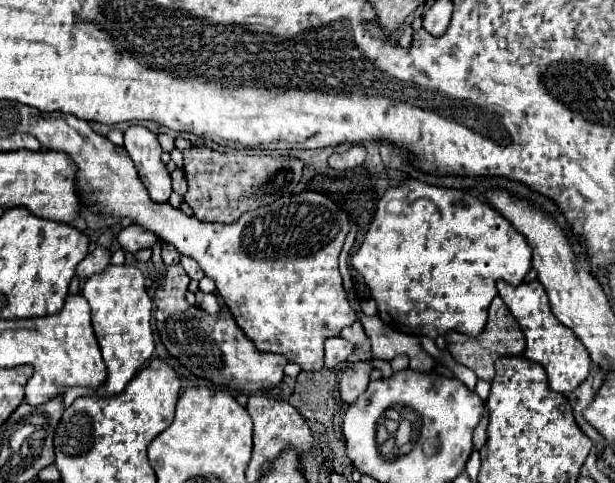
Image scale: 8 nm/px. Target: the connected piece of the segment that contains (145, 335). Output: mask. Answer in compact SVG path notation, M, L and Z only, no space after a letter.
M110 265L106 271L102 271L100 275L92 275L84 283L82 295L92 307L92 327L94 327L94 335L98 339L98 345L100 345L100 351L106 363L108 377L96 389L68 387L64 393L66 407L76 397L82 397L82 395L90 395L90 397L92 395L108 395L108 397L120 395L124 387L128 385L128 381L140 371L140 367L148 363L154 351L154 335L150 327L152 299L146 293L144 275L140 269L136 269L134 265L120 265L120 267Z

